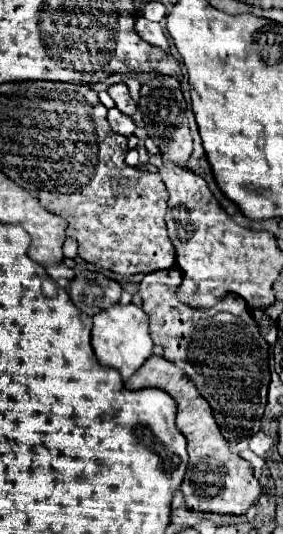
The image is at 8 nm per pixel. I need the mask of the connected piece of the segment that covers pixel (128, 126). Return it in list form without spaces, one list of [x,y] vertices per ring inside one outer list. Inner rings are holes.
[[[113,106],[113,108],[109,110],[107,120],[109,120],[111,128],[113,128],[115,132],[121,132],[123,136],[131,136],[131,134],[133,134],[133,130],[135,130],[135,122],[131,120],[131,116],[127,116],[127,114],[119,112],[119,110],[117,110],[117,106]]]

